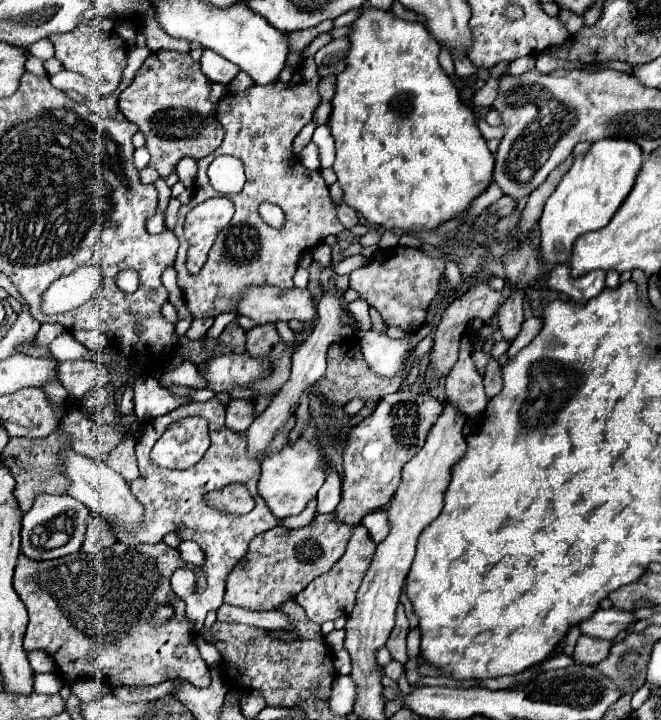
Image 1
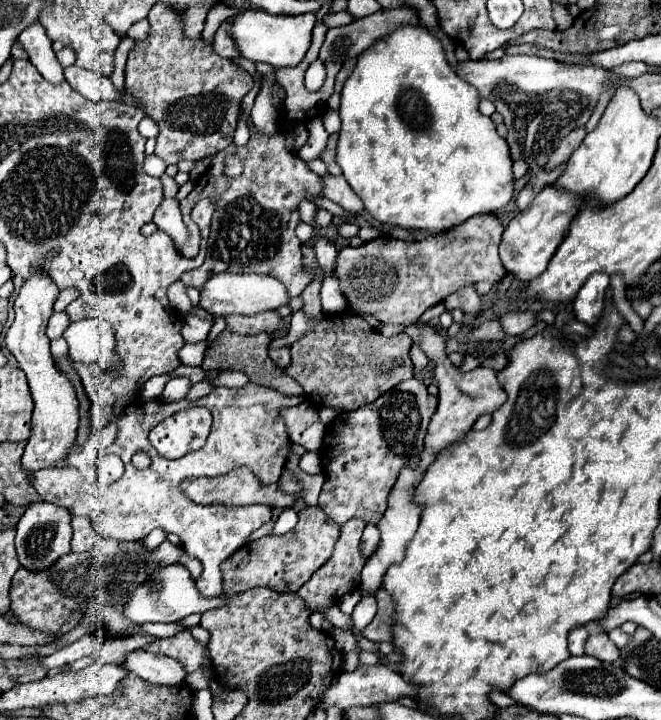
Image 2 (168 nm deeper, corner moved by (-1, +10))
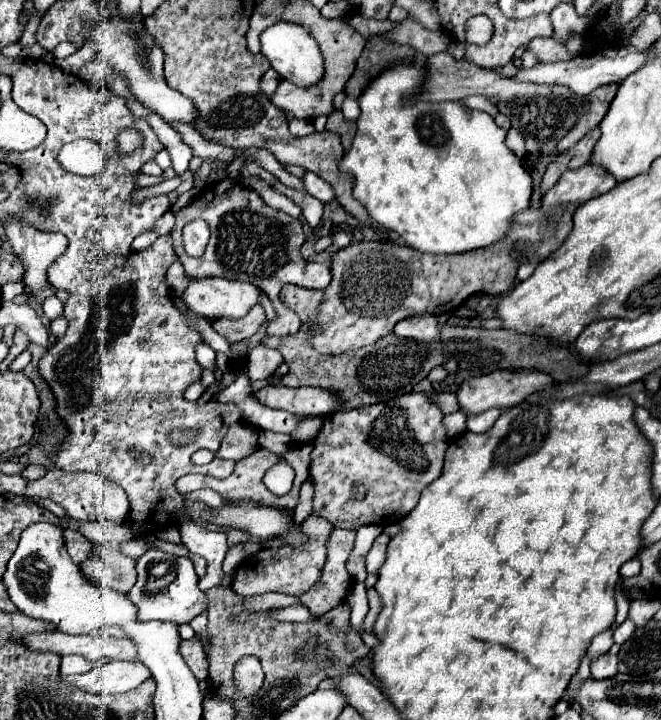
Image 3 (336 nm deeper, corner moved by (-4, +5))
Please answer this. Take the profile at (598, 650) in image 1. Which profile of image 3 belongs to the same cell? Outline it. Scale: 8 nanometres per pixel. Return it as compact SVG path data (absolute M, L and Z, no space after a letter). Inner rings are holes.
M604 654L592 664L592 678L612 678L618 674L616 670L618 658L614 654Z

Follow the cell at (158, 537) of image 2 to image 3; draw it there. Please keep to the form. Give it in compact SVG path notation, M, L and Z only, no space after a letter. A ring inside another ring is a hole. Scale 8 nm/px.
M150 548L144 556L136 560L138 580L130 590L130 598L138 608L138 618L148 620L168 620L168 622L190 622L202 610L208 608L206 594L194 582L194 566L186 556L166 554L158 548Z

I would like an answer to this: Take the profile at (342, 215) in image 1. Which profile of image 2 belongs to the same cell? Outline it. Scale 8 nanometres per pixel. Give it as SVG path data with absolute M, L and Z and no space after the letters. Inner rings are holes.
M325 175L323 177L323 195L331 201L335 201L337 205L341 205L343 209L351 211L351 213L361 213L363 211L363 203L361 199L353 193L353 189L349 187L349 183L343 177L333 177L333 175Z

